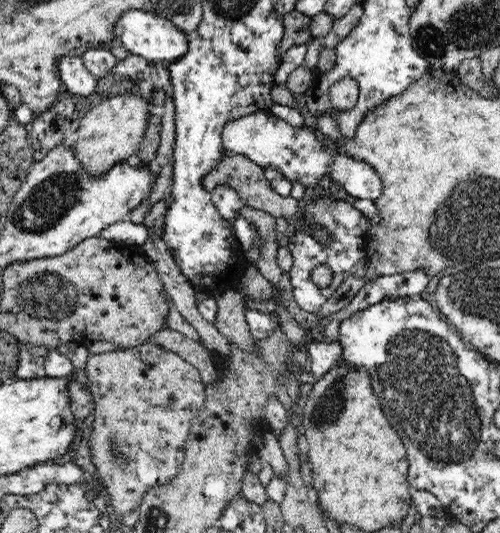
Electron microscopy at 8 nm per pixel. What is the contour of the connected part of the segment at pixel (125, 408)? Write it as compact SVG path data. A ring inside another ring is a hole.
M149 343L133 348L125 348L123 350L107 351L105 353L96 354L90 353L85 368L86 377L88 378L88 383L90 383L88 385L88 390L94 399L94 421L91 425L93 429L88 441L92 463L95 465L96 471L103 479L107 498L113 509L115 509L117 514L123 515L124 513L127 513L127 511L137 509L143 499L152 497L158 487L171 481L171 479L176 477L177 473L179 473L184 459L184 451L186 449L186 442L192 419L204 406L206 385L202 382L202 378L196 367L191 366L186 359L181 358L180 355L163 350L161 346L155 346L155 344Z

